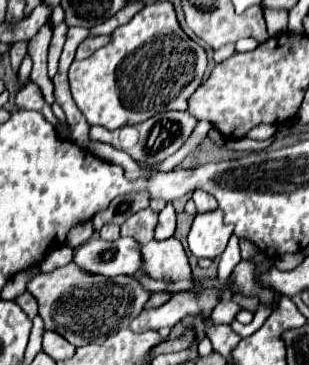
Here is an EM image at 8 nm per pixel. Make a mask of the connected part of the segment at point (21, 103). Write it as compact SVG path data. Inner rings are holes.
M30 81L28 85L24 85L22 91L16 95L16 105L18 105L18 109L32 109L32 111L42 113L44 119L50 121L52 125L54 125L54 121L56 121L56 117L54 117L54 113L52 113L52 107L44 101L38 85L32 83L32 81Z

